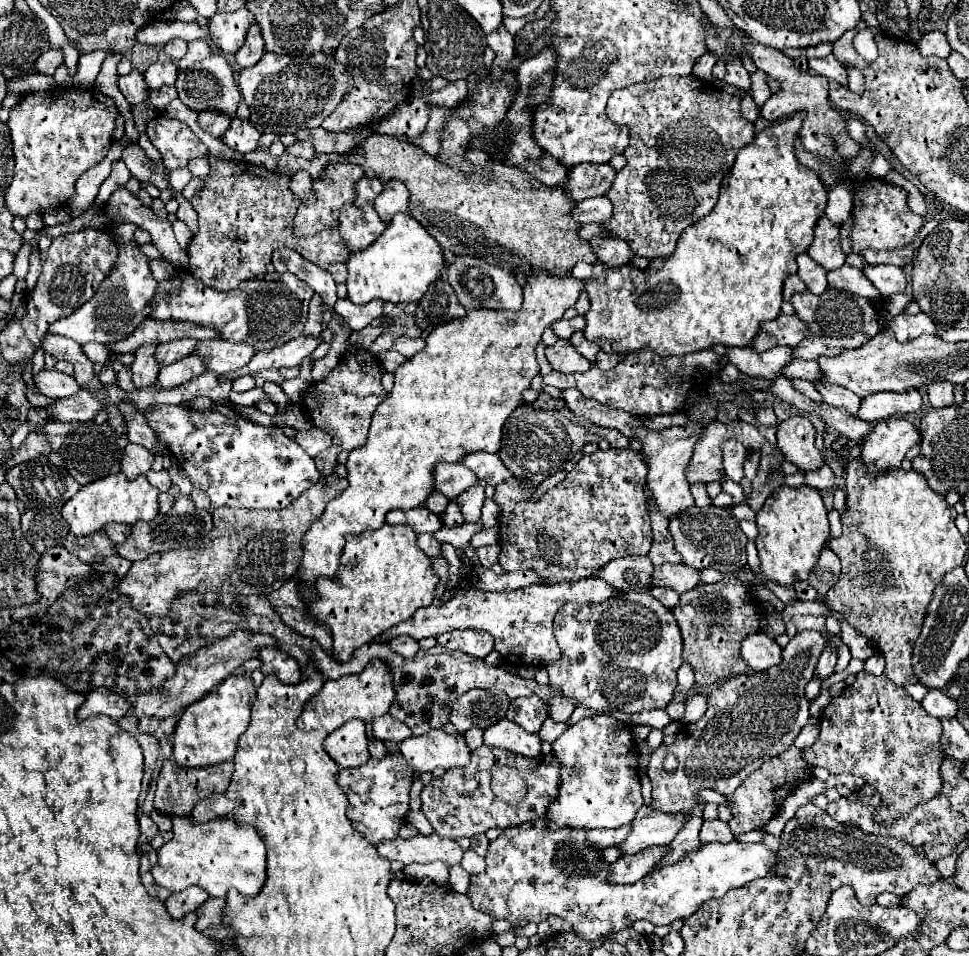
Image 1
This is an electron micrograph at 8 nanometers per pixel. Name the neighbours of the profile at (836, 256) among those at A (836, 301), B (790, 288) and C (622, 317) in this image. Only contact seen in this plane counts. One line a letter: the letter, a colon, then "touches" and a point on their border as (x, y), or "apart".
A: apart
B: apart
C: touches (813, 233)

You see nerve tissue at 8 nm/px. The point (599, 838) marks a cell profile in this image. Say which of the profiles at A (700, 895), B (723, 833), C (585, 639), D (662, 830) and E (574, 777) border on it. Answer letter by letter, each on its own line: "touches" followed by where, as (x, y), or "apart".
A: touches (588, 845)
B: apart
C: apart
D: touches (625, 835)
E: touches (607, 827)

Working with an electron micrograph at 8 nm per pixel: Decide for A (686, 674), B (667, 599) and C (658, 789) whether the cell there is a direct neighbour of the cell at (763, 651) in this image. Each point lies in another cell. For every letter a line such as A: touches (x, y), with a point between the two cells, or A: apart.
A: apart
B: apart
C: touches (771, 667)

